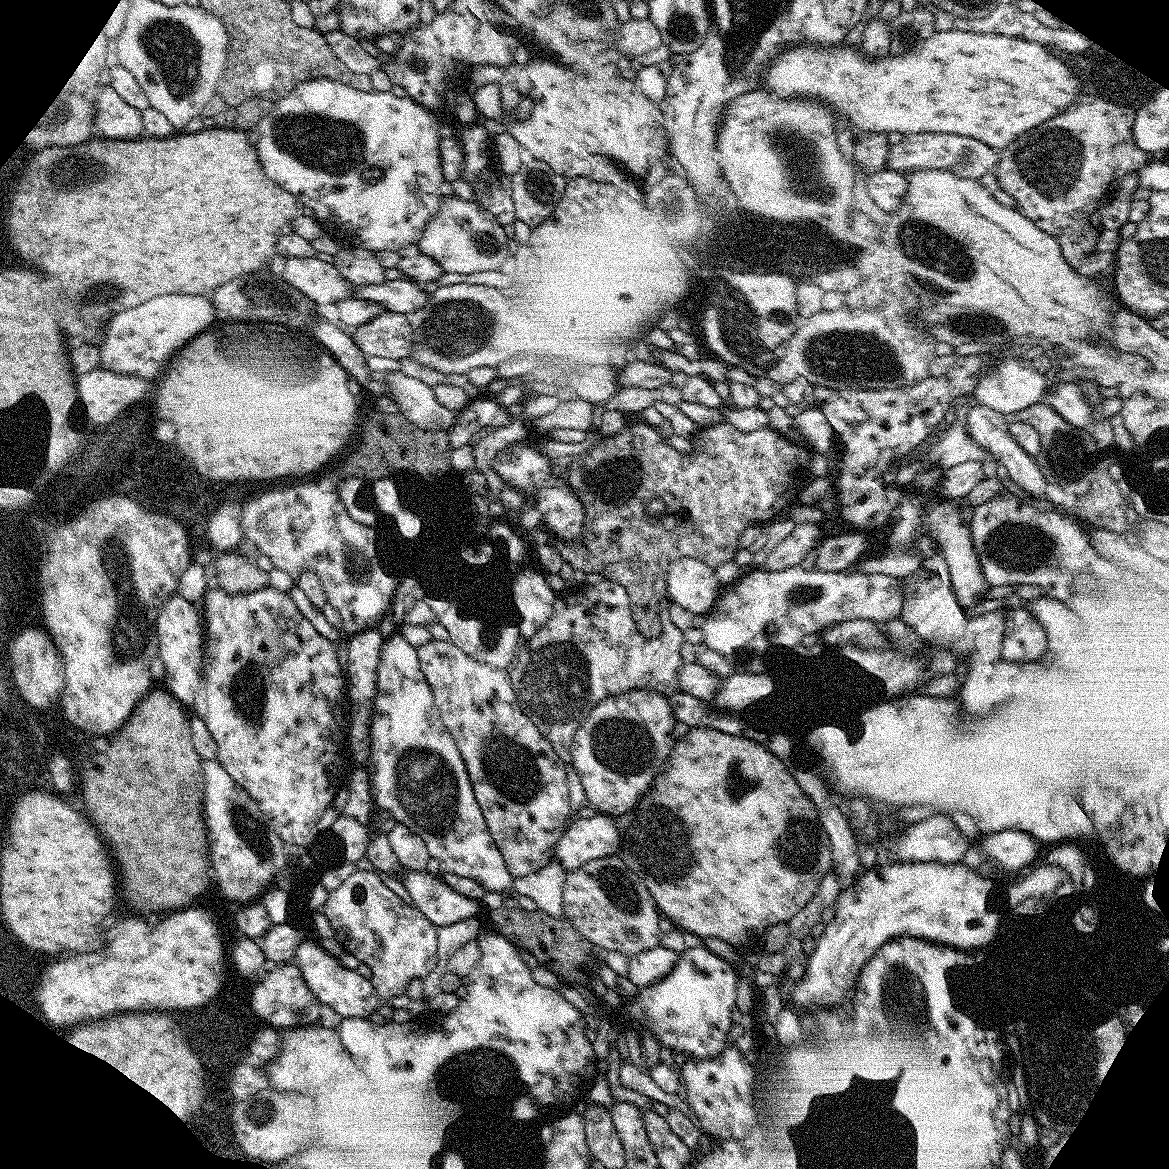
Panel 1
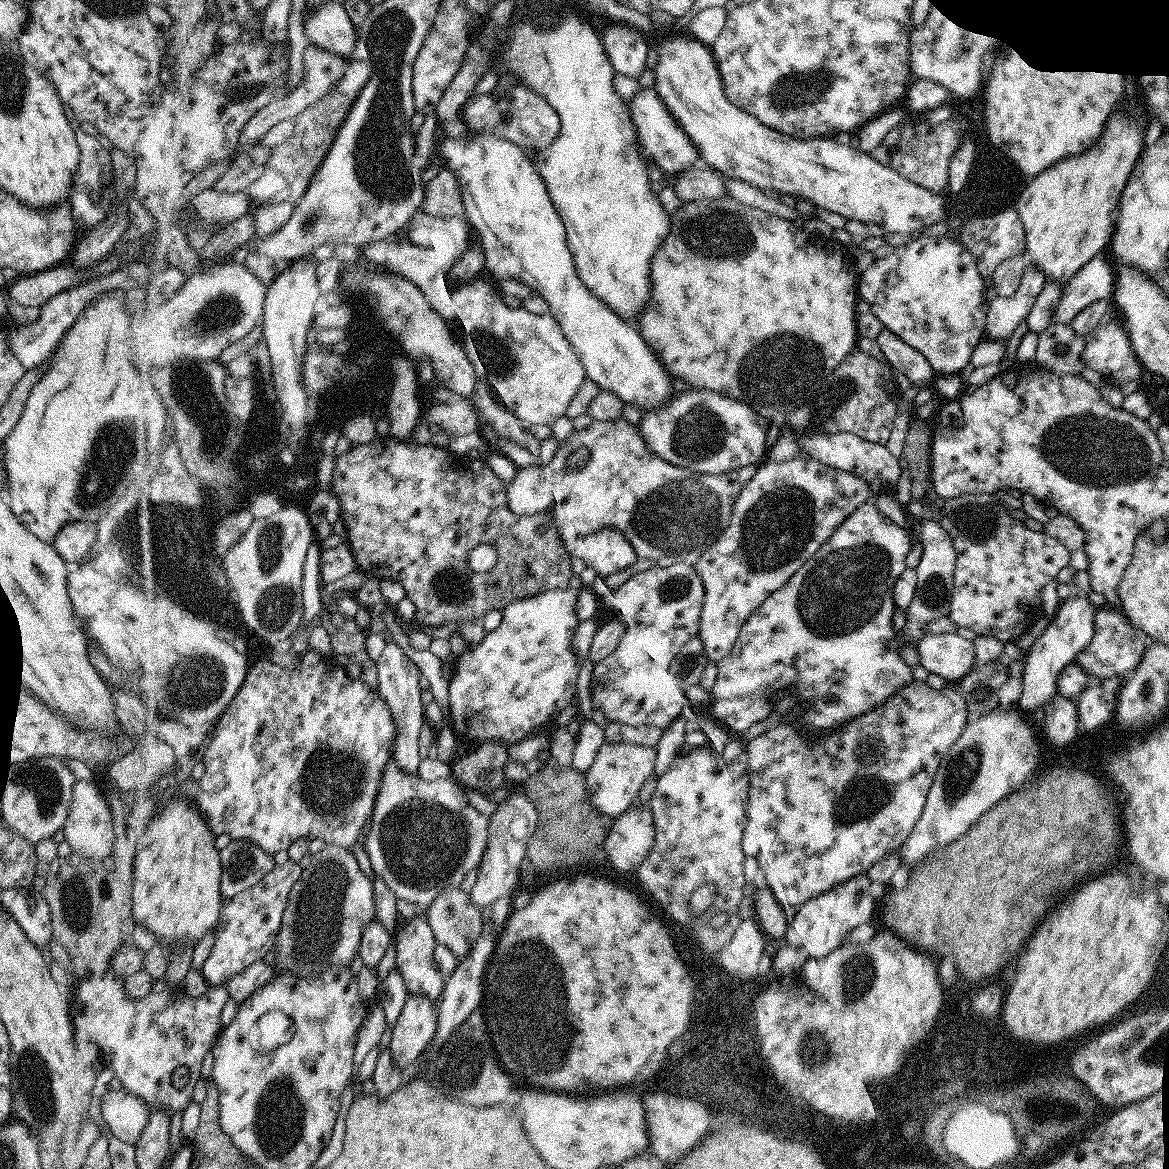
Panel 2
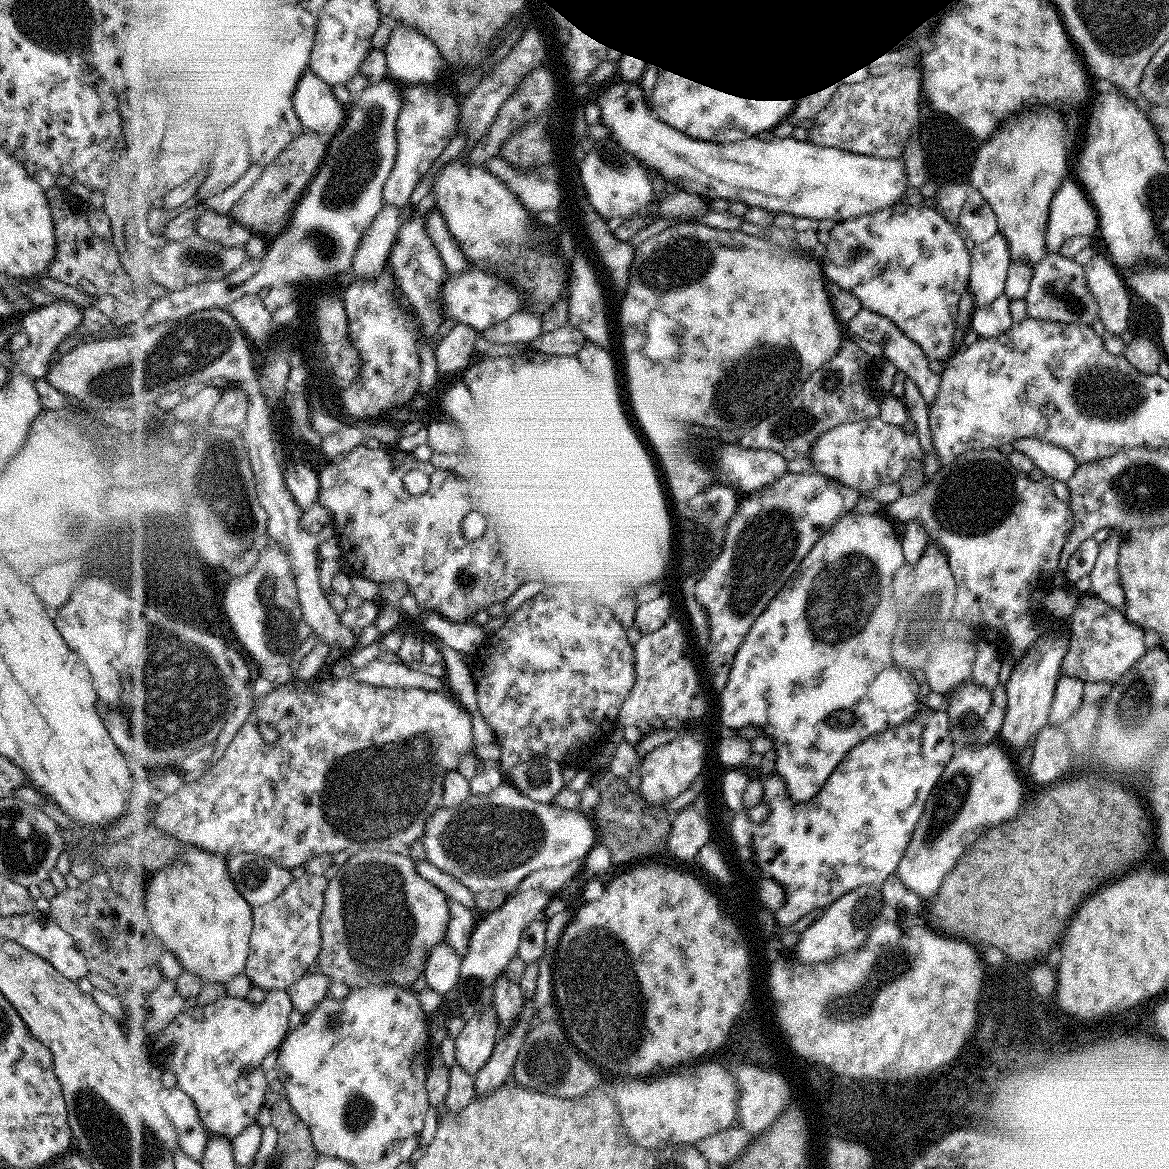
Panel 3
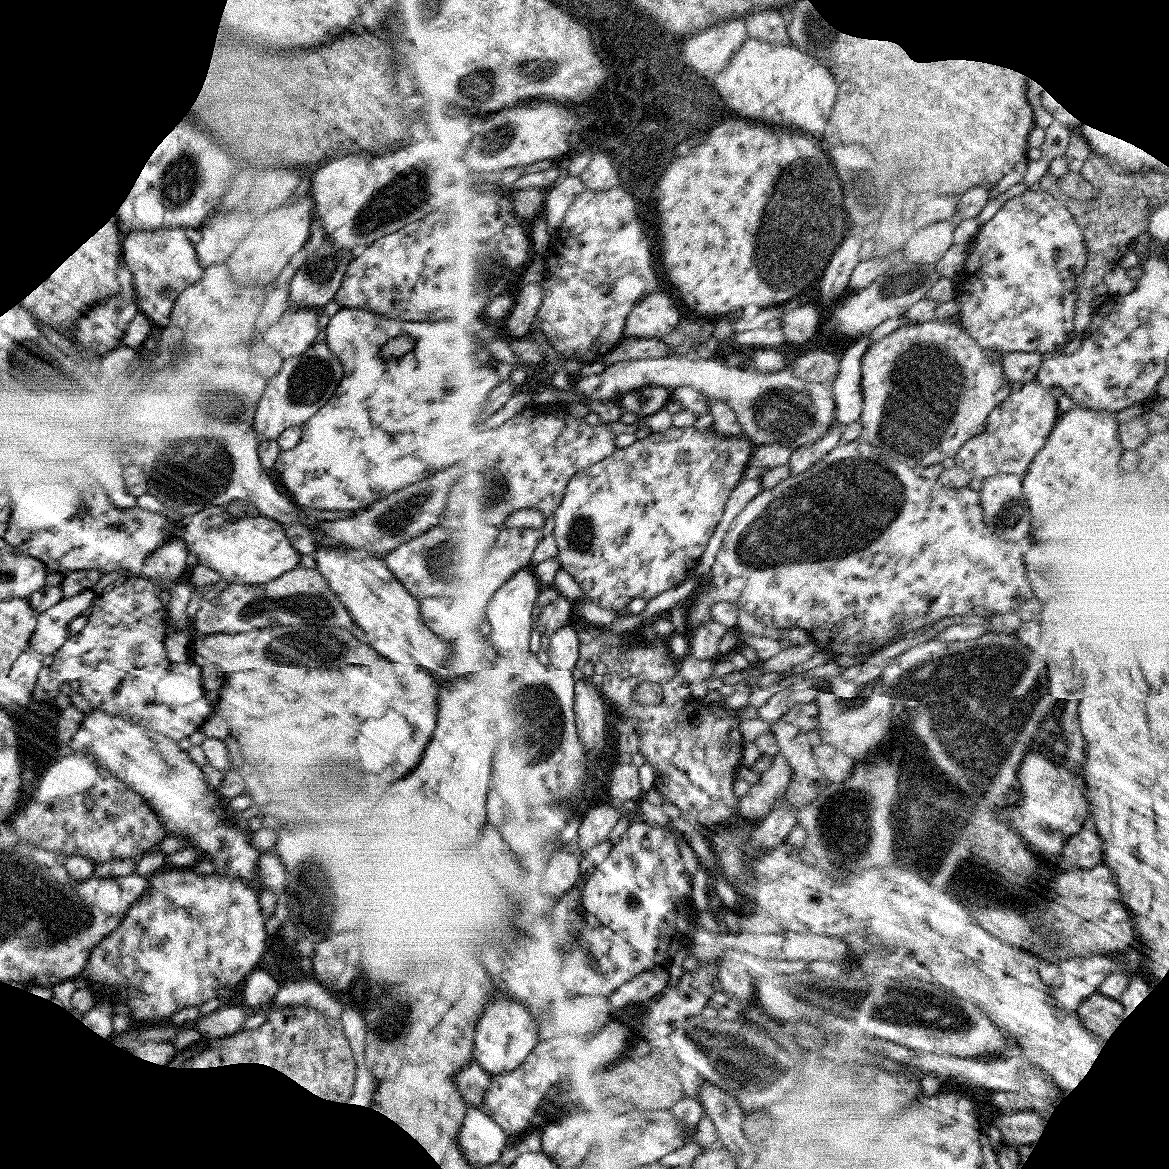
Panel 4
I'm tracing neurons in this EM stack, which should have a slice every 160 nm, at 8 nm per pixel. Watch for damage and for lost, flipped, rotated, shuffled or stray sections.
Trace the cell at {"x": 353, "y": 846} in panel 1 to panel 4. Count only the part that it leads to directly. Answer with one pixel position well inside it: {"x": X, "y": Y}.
{"x": 294, "y": 332}

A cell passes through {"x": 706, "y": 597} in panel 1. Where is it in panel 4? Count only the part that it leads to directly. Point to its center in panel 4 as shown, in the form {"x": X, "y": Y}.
{"x": 562, "y": 651}

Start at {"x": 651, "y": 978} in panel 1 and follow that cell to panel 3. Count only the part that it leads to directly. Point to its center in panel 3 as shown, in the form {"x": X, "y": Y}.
{"x": 897, "y": 347}

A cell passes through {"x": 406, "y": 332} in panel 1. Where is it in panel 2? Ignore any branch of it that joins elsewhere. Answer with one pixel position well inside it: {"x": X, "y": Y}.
{"x": 456, "y": 920}

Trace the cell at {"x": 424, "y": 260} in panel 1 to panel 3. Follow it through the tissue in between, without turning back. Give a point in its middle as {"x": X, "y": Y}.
{"x": 442, "y": 976}

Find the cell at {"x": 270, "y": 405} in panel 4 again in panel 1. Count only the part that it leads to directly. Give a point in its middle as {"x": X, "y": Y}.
{"x": 438, "y": 902}

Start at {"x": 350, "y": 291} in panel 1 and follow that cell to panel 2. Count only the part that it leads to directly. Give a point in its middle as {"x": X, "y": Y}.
{"x": 414, "y": 1032}

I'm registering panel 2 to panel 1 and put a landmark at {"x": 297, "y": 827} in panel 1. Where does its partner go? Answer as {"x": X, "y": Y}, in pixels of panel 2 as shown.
{"x": 948, "y": 694}

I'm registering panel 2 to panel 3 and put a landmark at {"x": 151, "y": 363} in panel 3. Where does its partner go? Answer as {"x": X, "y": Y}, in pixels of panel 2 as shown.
{"x": 161, "y": 337}

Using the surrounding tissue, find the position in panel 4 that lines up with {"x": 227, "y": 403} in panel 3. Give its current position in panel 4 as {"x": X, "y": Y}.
{"x": 793, "y": 931}

